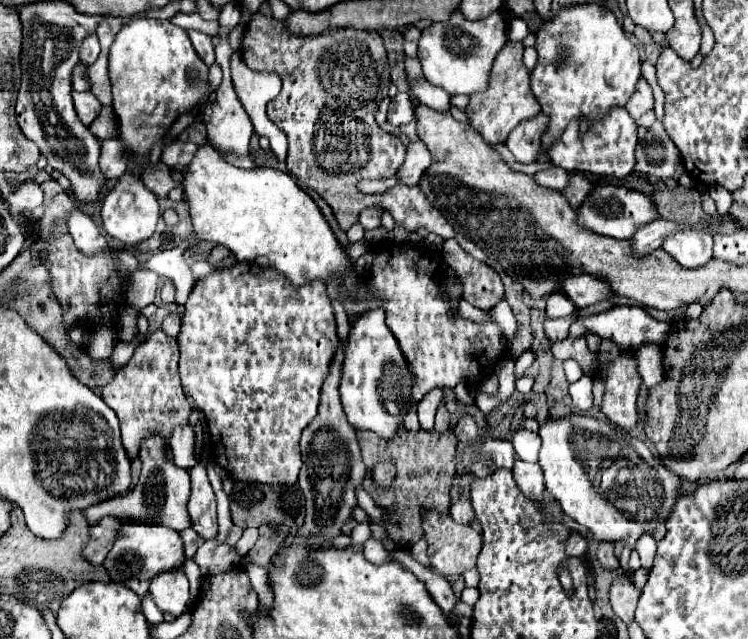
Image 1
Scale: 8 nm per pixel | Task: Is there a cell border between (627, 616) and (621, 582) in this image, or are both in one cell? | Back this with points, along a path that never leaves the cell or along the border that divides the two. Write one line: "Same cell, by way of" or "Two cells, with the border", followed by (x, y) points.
Same cell, by way of (615, 599)

